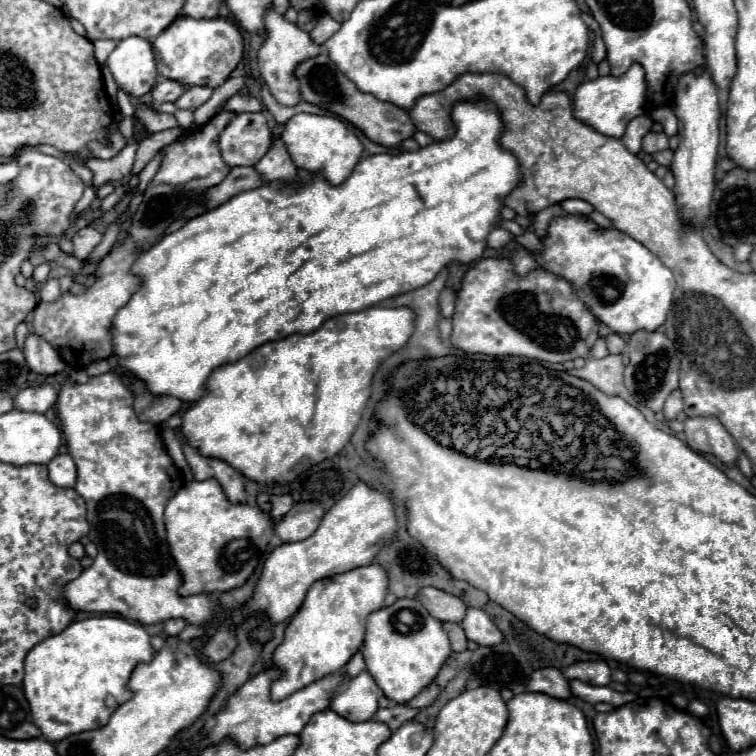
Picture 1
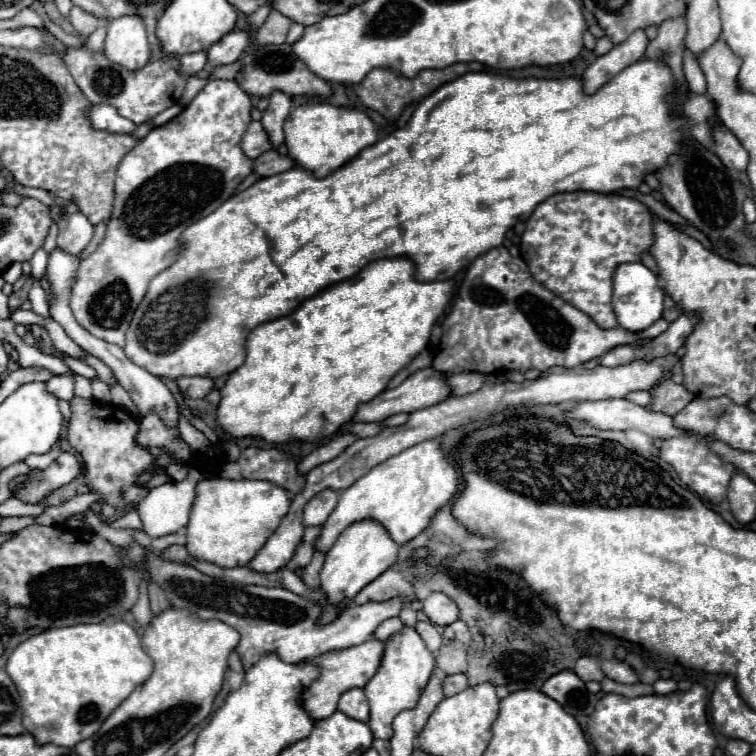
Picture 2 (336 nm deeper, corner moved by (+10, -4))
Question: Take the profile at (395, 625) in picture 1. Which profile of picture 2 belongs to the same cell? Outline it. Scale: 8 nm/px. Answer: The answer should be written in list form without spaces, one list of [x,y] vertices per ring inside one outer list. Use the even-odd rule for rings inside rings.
[[[404,626],[402,630],[394,632],[384,642],[384,656],[378,672],[372,676],[372,680],[364,686],[364,694],[370,704],[370,720],[368,726],[374,732],[374,738],[390,740],[392,738],[392,720],[402,710],[414,708],[422,690],[426,688],[432,670],[434,670],[434,654],[426,648],[424,640],[418,636],[418,632],[410,626]]]

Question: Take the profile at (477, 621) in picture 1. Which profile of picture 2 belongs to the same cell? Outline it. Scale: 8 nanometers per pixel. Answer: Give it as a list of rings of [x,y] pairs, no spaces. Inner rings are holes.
[[[432,592],[424,600],[424,614],[430,618],[432,624],[438,626],[448,626],[460,618],[460,610],[454,604],[454,600],[450,600],[446,594],[440,592]]]

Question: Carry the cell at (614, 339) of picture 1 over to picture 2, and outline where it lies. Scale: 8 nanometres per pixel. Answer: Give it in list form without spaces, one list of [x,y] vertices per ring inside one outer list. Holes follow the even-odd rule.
[[[622,344],[622,346],[614,346],[612,350],[608,350],[606,354],[600,356],[600,364],[602,366],[622,366],[622,364],[630,364],[636,358],[636,350],[630,344]]]

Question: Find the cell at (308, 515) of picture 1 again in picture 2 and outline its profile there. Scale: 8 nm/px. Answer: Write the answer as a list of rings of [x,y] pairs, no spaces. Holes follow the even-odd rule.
[[[326,490],[314,496],[306,506],[304,506],[304,526],[322,526],[328,518],[328,514],[334,510],[338,502],[338,492]]]

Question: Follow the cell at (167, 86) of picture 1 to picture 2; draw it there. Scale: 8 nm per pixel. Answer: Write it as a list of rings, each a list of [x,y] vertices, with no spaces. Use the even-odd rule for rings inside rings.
[[[206,52],[180,56],[180,74],[184,74],[184,76],[194,76],[194,74],[202,72],[204,66],[206,66]]]

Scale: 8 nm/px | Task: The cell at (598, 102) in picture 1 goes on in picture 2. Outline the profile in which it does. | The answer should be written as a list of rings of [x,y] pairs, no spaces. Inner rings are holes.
[[[638,30],[638,32],[632,32],[626,42],[614,46],[608,54],[596,58],[582,74],[584,92],[586,94],[598,92],[598,88],[602,88],[602,84],[606,84],[618,72],[622,72],[630,64],[636,64],[638,58],[644,56],[646,44],[648,44],[648,38],[646,38],[644,30]],[[638,52],[640,52],[640,56],[638,56]]]

